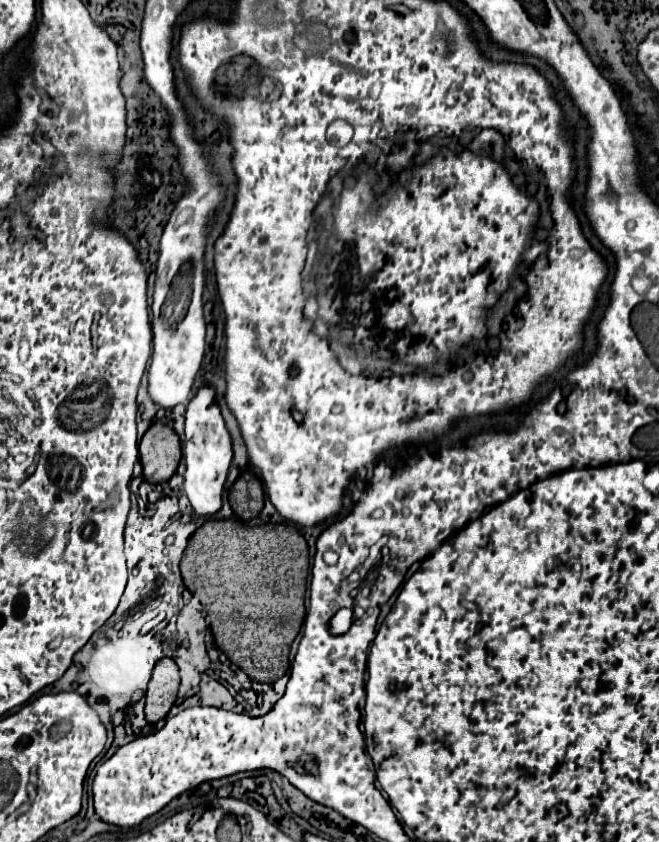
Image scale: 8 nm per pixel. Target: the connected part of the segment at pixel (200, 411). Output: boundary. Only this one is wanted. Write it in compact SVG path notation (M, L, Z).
M199 388L199 392L193 396L193 400L187 406L183 456L187 466L183 490L193 506L193 514L195 518L213 516L223 506L223 490L225 490L225 482L227 482L227 474L233 458L231 436L225 428L223 416L215 402L213 388Z

